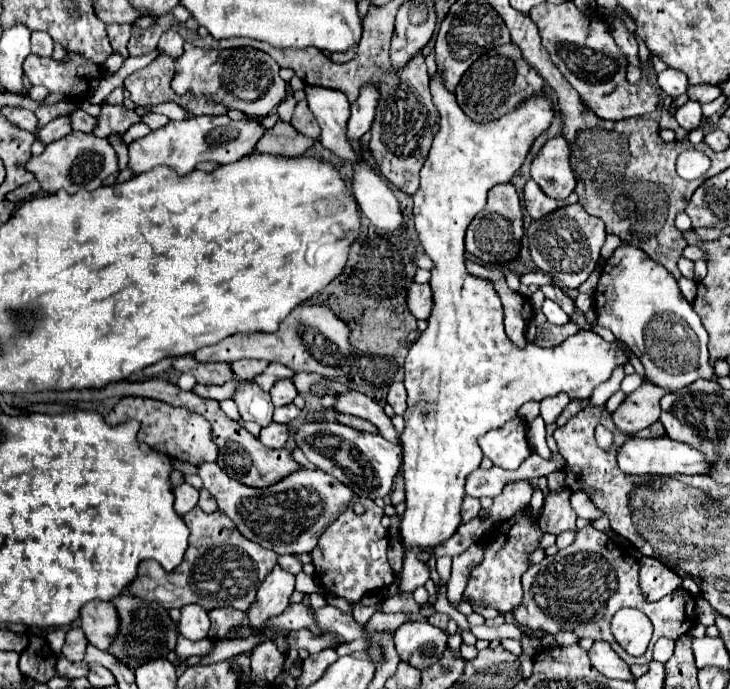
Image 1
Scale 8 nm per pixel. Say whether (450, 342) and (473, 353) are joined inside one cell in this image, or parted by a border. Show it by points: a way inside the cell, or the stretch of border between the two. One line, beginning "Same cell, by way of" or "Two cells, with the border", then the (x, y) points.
Same cell, by way of (463, 347)

